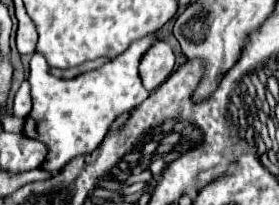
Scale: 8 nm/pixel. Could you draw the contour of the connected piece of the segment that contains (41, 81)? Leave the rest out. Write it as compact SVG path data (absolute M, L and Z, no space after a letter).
M149 33L147 37L141 37L139 41L133 41L127 51L123 51L119 57L107 61L105 65L81 73L73 79L59 79L49 73L47 59L41 53L33 53L31 57L31 71L29 71L29 83L31 83L31 97L33 97L33 111L25 119L25 135L31 139L37 139L47 145L49 153L43 169L49 169L57 173L67 165L67 161L93 153L103 137L107 135L109 125L125 111L141 105L145 97L149 97L149 91L143 87L137 69L141 57L147 53L147 49L157 41L157 33Z

